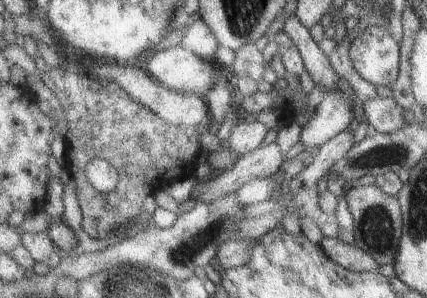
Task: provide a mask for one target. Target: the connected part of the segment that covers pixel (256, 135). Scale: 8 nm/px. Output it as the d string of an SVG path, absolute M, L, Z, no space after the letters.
M243 119L231 130L229 147L240 156L251 153L264 144L268 128L262 122L246 122Z

